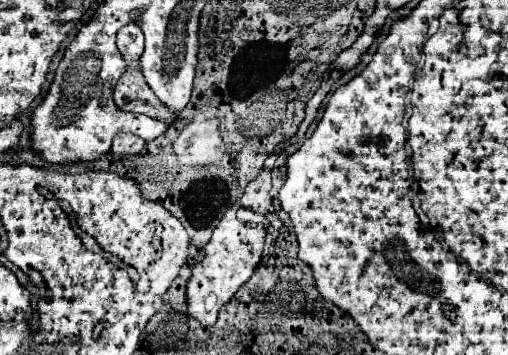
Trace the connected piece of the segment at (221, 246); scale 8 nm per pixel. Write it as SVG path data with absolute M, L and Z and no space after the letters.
M235 203L219 221L213 231L211 241L205 247L205 259L191 267L191 279L187 283L187 309L193 319L203 325L213 325L217 321L219 309L229 303L229 299L237 293L237 289L255 273L263 249L265 249L265 235L269 225L245 225L237 219L239 203Z

